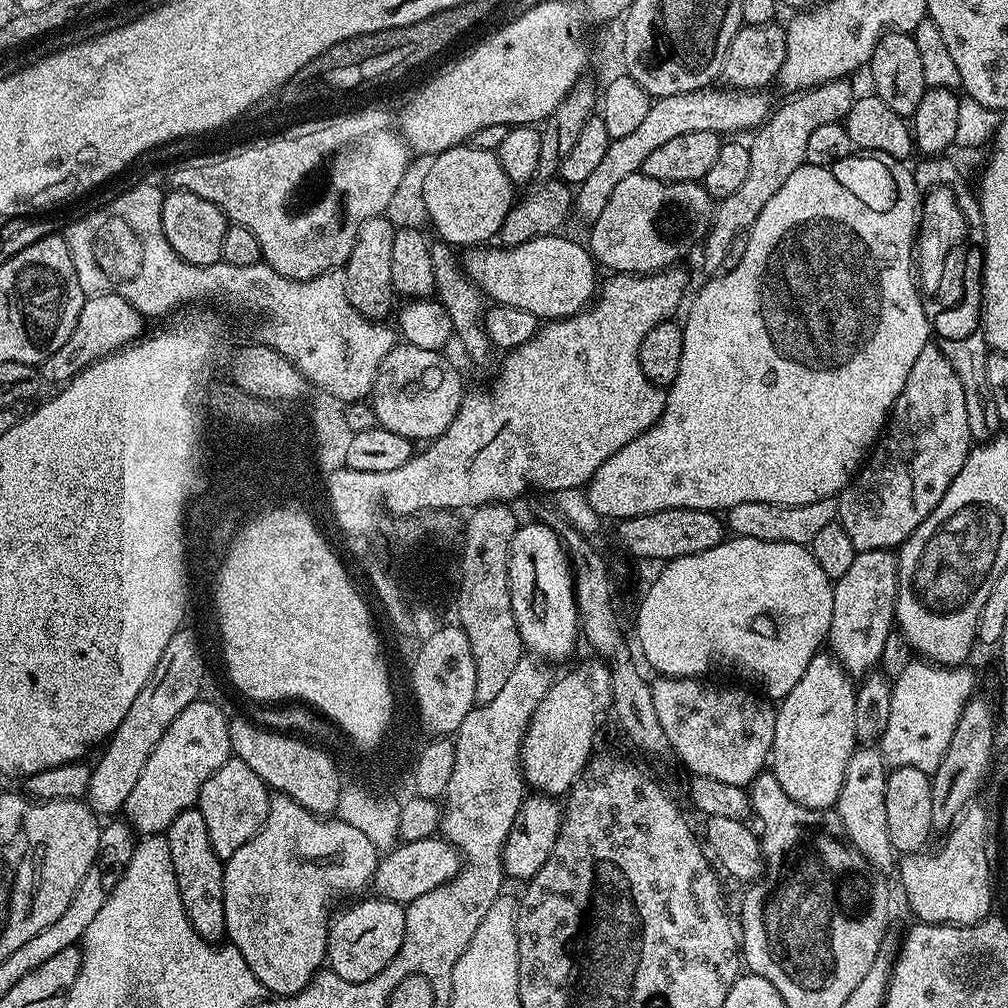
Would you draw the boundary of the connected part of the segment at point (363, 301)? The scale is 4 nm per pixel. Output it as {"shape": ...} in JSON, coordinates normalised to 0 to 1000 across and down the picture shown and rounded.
{"shape":[[[378,212],[359,220],[353,233],[351,248],[347,248],[347,256],[339,269],[343,276],[343,292],[347,296],[347,304],[355,308],[365,317],[384,318],[385,309],[389,306],[389,277],[387,276],[387,248],[391,245],[392,221],[385,219],[384,213]]]}

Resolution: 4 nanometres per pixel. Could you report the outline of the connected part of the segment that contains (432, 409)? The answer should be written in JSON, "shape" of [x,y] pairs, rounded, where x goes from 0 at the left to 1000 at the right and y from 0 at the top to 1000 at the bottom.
{"shape":[[[397,339],[387,347],[387,351],[383,351],[383,355],[379,355],[379,363],[375,363],[367,394],[367,404],[373,412],[376,424],[391,427],[391,431],[399,431],[410,438],[428,438],[440,432],[446,419],[450,419],[450,411],[454,411],[454,403],[462,392],[462,384],[460,385],[460,377],[456,374],[455,367],[440,352],[439,348],[419,347],[419,343]]]}

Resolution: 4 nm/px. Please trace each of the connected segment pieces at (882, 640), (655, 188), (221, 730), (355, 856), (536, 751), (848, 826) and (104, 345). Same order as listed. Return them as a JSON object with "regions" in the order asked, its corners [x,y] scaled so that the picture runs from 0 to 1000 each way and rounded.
{"regions":[[[[880,544],[850,548],[843,565],[827,577],[827,613],[819,639],[824,650],[846,672],[856,672],[872,660],[875,641],[879,641],[879,633],[887,625],[891,581],[889,554],[890,549]]],[[[638,170],[625,173],[618,181],[609,185],[609,192],[605,192],[605,200],[591,218],[586,219],[587,231],[581,237],[587,257],[592,263],[599,262],[607,272],[646,272],[657,270],[676,261],[675,257],[693,243],[706,226],[708,199],[694,181],[653,181],[653,177],[645,177]]],[[[194,693],[173,712],[173,716],[169,716],[157,740],[153,740],[153,748],[149,748],[145,760],[141,760],[137,777],[129,784],[129,792],[125,792],[121,803],[127,817],[136,826],[163,827],[177,808],[197,795],[204,772],[230,750],[227,711],[222,710],[216,699],[202,693]]],[[[274,788],[267,793],[264,815],[254,824],[252,831],[248,831],[248,835],[236,839],[236,843],[232,843],[230,850],[221,854],[221,856],[223,926],[226,933],[227,931],[230,932],[227,933],[229,939],[235,940],[240,946],[240,950],[244,950],[244,958],[248,958],[248,962],[252,962],[252,970],[256,970],[256,974],[260,974],[260,978],[264,978],[267,986],[271,989],[291,988],[300,983],[313,970],[314,964],[322,959],[325,947],[325,922],[327,920],[325,900],[336,889],[341,889],[344,885],[353,885],[360,877],[362,879],[368,878],[369,870],[373,868],[375,843],[371,839],[371,835],[367,835],[367,831],[363,831],[363,827],[359,827],[359,823],[339,815],[336,812],[313,810],[308,804],[301,802],[296,796],[292,796],[292,792]]],[[[595,653],[586,654],[565,664],[557,675],[556,672],[549,674],[546,685],[542,685],[542,692],[534,696],[524,726],[520,729],[516,761],[520,763],[523,781],[541,790],[556,792],[567,785],[571,773],[589,749],[587,737],[591,734],[591,725],[599,713],[604,713],[607,705],[607,664]]],[[[850,741],[839,760],[839,772],[835,776],[835,784],[827,799],[827,805],[829,811],[833,813],[836,828],[870,863],[878,863],[877,861],[883,860],[885,849],[887,850],[883,827],[879,823],[881,767],[882,763],[878,759],[877,749],[874,748],[872,741]]],[[[117,292],[86,295],[77,312],[77,319],[73,323],[69,335],[64,341],[58,343],[58,347],[54,347],[54,351],[50,351],[50,355],[46,355],[43,361],[39,362],[39,372],[45,378],[66,379],[76,373],[87,361],[100,357],[110,349],[119,348],[132,337],[138,337],[145,329],[143,321],[145,321],[144,314],[140,313],[133,304],[129,304],[129,300],[125,296],[121,296]]]]}

